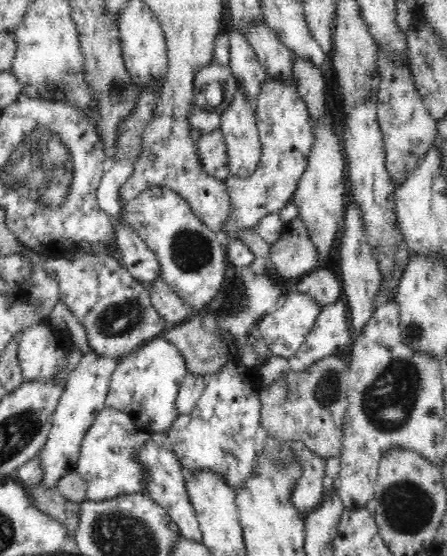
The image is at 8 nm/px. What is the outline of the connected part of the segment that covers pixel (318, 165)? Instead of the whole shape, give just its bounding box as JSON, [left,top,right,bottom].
[292,116,348,264]

